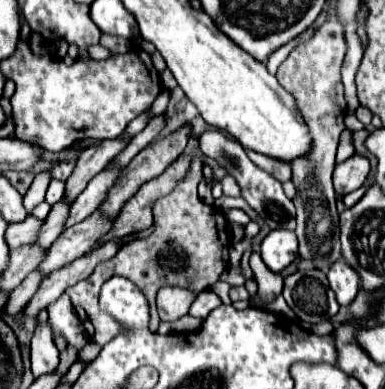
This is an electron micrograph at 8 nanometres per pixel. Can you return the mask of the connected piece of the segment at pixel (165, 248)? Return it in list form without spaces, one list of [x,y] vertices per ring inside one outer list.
[[[199,159],[191,161],[189,171],[185,173],[185,177],[181,181],[177,181],[175,189],[157,199],[153,205],[153,219],[157,221],[155,231],[149,237],[141,237],[141,239],[133,239],[127,245],[123,245],[115,257],[99,263],[95,267],[95,271],[79,281],[77,285],[67,289],[67,295],[73,301],[73,307],[85,327],[87,337],[97,343],[97,345],[105,345],[109,343],[119,331],[119,325],[107,315],[99,311],[99,289],[103,285],[103,281],[107,281],[113,275],[121,275],[131,279],[149,299],[151,303],[151,323],[149,329],[155,333],[157,325],[155,325],[155,295],[161,287],[185,287],[189,291],[201,293],[205,289],[209,289],[213,283],[219,281],[219,277],[225,271],[225,261],[229,259],[229,229],[227,229],[227,221],[221,209],[213,209],[213,205],[207,205],[199,199],[197,195],[197,185],[203,179],[203,163]]]

